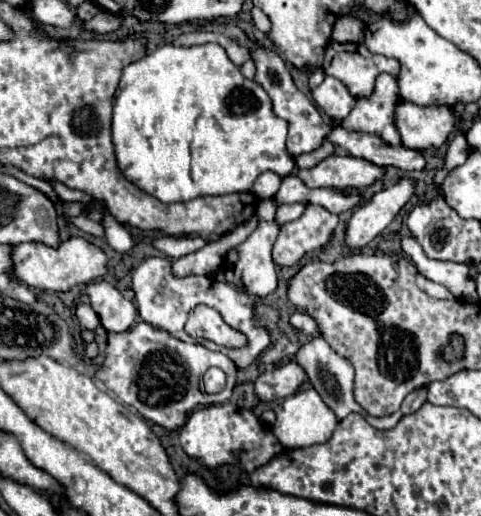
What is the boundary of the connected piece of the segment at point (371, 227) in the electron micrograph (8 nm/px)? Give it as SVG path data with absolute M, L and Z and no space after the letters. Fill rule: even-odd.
M399 178L359 206L347 226L347 246L363 248L381 234L393 222L403 204L413 196L415 184L417 182L413 178Z

